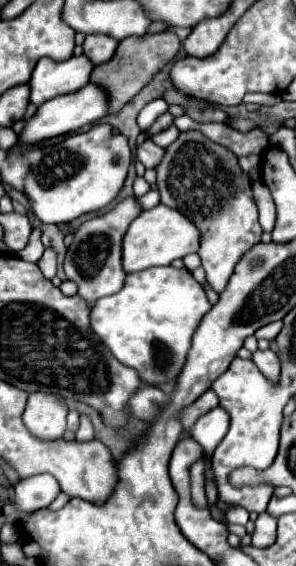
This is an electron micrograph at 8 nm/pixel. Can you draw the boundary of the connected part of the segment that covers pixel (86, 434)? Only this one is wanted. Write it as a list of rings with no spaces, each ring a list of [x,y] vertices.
[[[81,414],[81,426],[75,434],[77,440],[91,440],[93,438],[93,426],[91,426],[91,420],[87,414]]]

